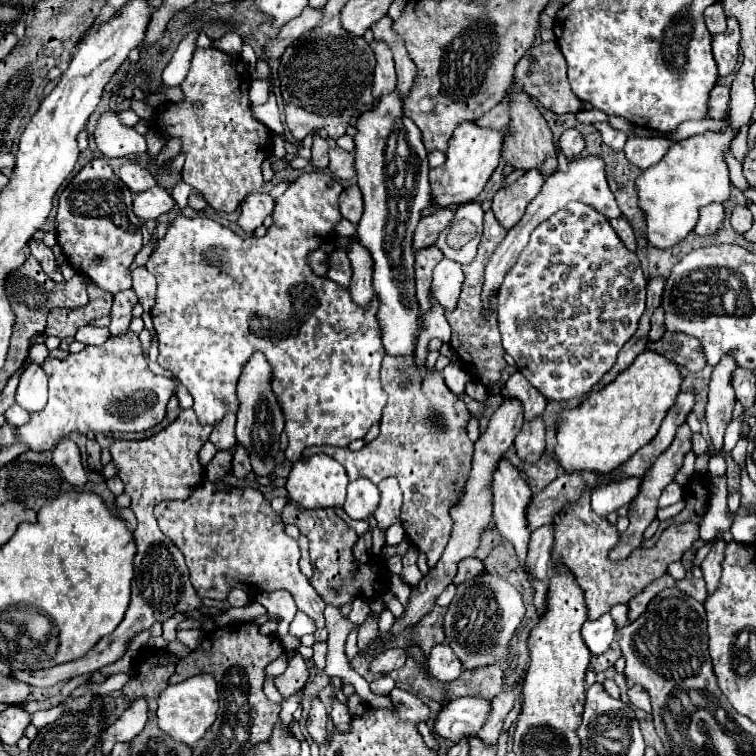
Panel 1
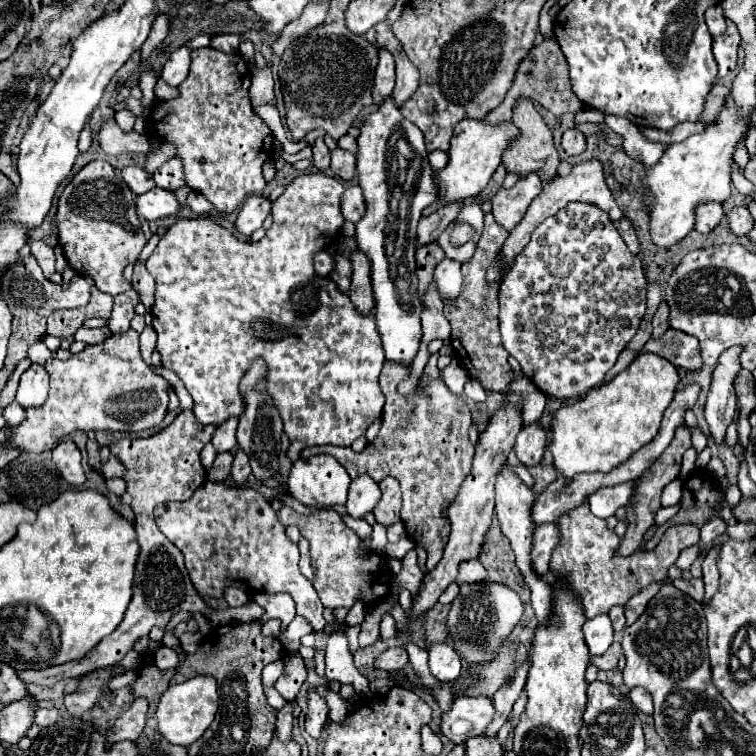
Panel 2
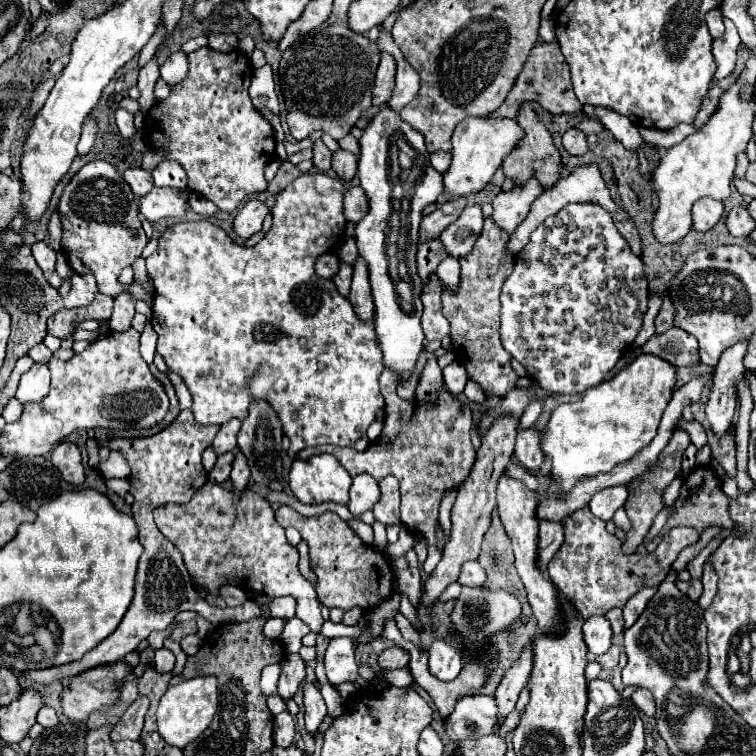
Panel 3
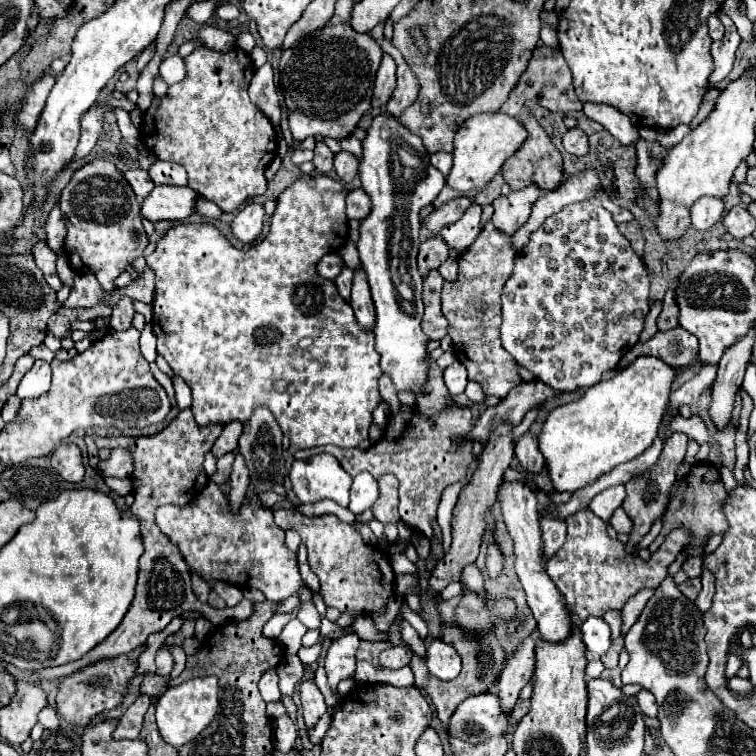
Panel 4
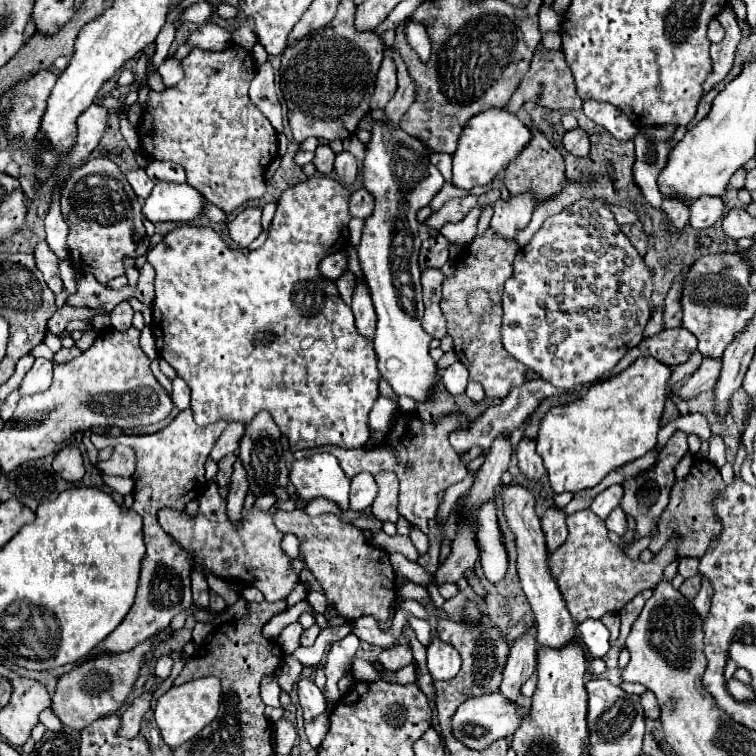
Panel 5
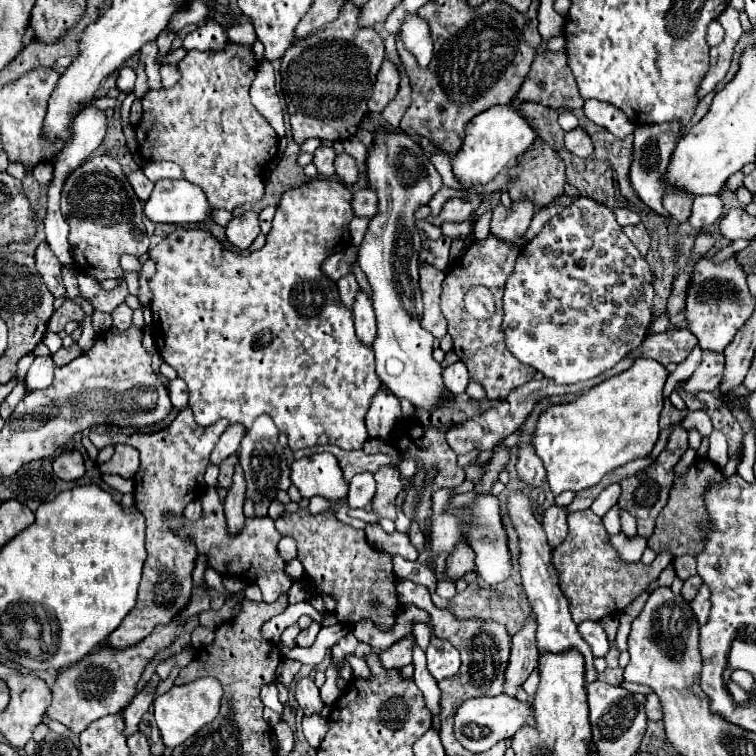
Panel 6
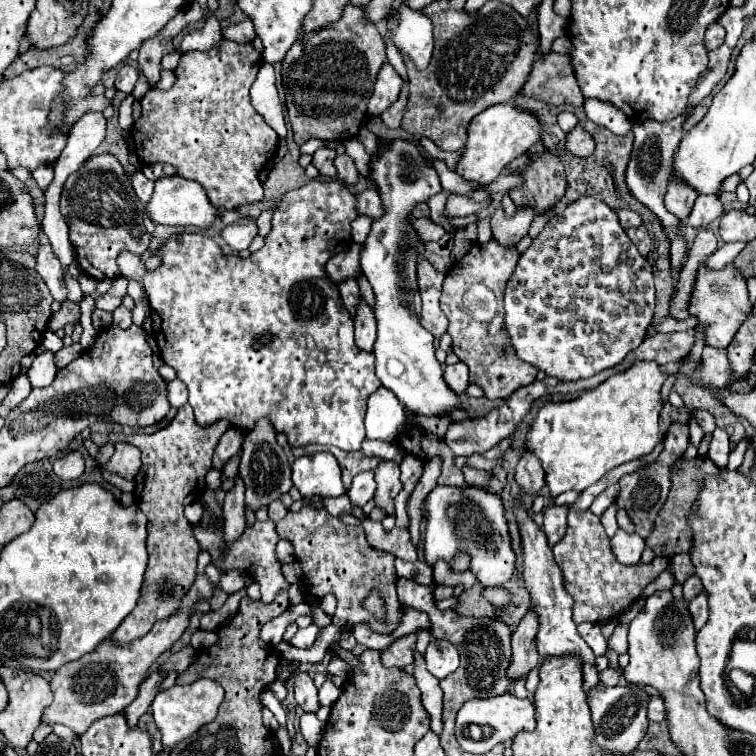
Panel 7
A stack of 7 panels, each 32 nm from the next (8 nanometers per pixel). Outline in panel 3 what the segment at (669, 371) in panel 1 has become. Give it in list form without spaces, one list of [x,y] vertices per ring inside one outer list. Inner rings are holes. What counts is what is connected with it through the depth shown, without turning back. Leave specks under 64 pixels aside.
[[[654,354],[636,356],[622,372],[618,372],[612,380],[606,380],[588,392],[584,392],[582,400],[574,404],[562,404],[552,412],[548,428],[542,436],[542,450],[552,458],[552,474],[554,480],[562,484],[562,488],[570,490],[582,476],[594,476],[600,472],[610,472],[616,464],[630,460],[638,454],[650,440],[656,436],[660,418],[664,408],[668,406],[676,384],[676,368],[666,360]]]

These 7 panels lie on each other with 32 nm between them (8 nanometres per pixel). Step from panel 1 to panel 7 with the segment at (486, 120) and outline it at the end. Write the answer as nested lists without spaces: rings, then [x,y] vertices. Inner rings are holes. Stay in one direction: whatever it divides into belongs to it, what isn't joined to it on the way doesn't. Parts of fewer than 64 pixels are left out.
[[[548,52],[538,56],[538,60],[532,64],[532,72],[526,84],[522,86],[520,94],[544,100],[554,106],[584,104],[584,96],[570,68],[570,58],[558,52]]]

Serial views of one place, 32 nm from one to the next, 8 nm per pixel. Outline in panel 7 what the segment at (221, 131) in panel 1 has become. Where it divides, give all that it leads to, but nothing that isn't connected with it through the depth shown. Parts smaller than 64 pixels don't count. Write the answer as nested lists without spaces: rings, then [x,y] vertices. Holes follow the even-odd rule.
[[[222,40],[220,46],[216,48],[210,48],[206,52],[198,52],[198,50],[192,50],[192,52],[186,52],[182,58],[180,58],[180,64],[176,68],[176,84],[170,88],[170,90],[150,90],[146,92],[146,96],[140,100],[142,102],[142,116],[134,122],[132,126],[132,136],[134,136],[134,144],[136,144],[136,154],[138,158],[142,160],[142,164],[150,164],[150,162],[168,162],[168,164],[174,164],[178,168],[178,172],[192,180],[192,182],[198,182],[206,194],[208,194],[208,200],[216,206],[216,208],[224,208],[224,210],[234,210],[242,204],[252,204],[252,202],[258,202],[262,200],[262,180],[260,180],[260,172],[264,170],[264,166],[268,164],[268,160],[274,158],[276,150],[278,150],[278,134],[266,124],[266,120],[252,108],[250,104],[250,86],[252,82],[256,80],[256,74],[260,70],[260,64],[262,64],[262,56],[260,52],[254,50],[252,44],[238,44],[238,42],[232,42],[232,40]]]

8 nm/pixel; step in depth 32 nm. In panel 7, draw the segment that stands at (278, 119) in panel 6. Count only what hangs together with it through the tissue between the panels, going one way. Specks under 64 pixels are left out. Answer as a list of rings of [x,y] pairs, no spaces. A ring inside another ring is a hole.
[[[262,62],[260,72],[250,88],[251,104],[256,112],[274,128],[279,138],[286,138],[287,128],[283,113],[283,106],[278,91],[274,86],[274,68],[272,64]]]

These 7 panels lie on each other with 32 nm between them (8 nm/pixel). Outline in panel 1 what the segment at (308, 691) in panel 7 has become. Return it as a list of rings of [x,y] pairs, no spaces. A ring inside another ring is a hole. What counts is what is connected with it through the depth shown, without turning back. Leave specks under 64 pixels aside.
[[[316,698],[316,700],[312,702],[312,710],[310,710],[310,714],[308,714],[306,728],[308,728],[312,740],[314,740],[318,746],[322,746],[322,744],[328,742],[328,730],[326,730],[326,726],[328,726],[326,708],[324,708],[324,704]]]

